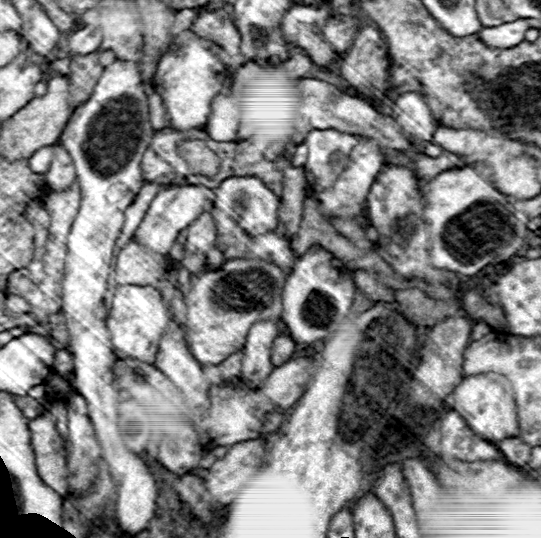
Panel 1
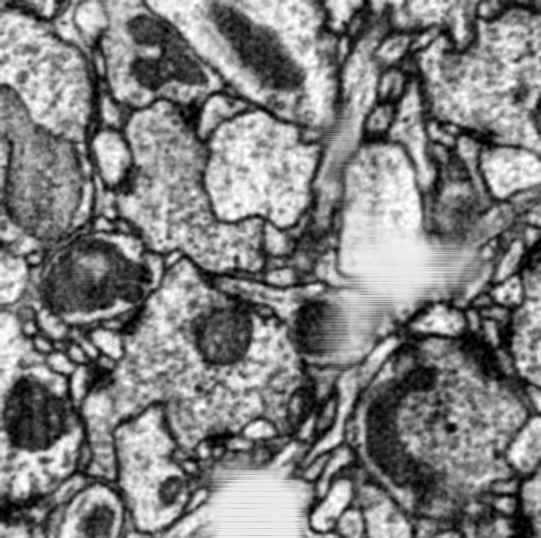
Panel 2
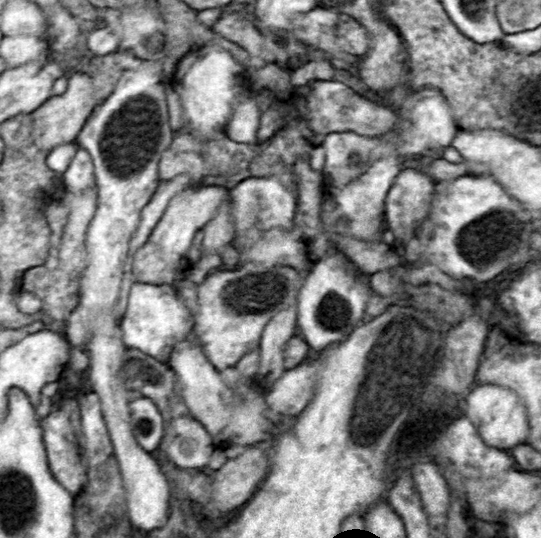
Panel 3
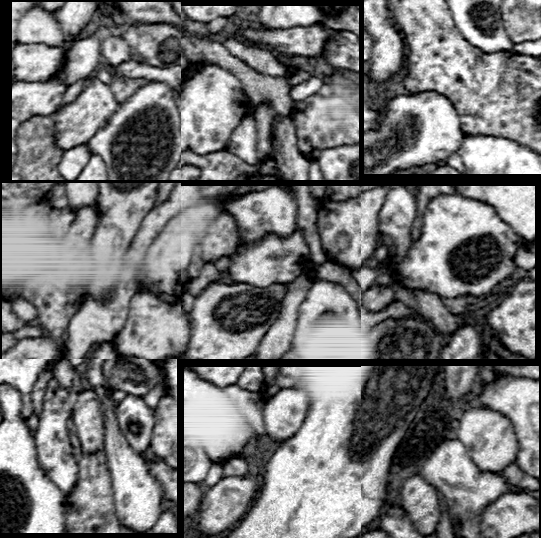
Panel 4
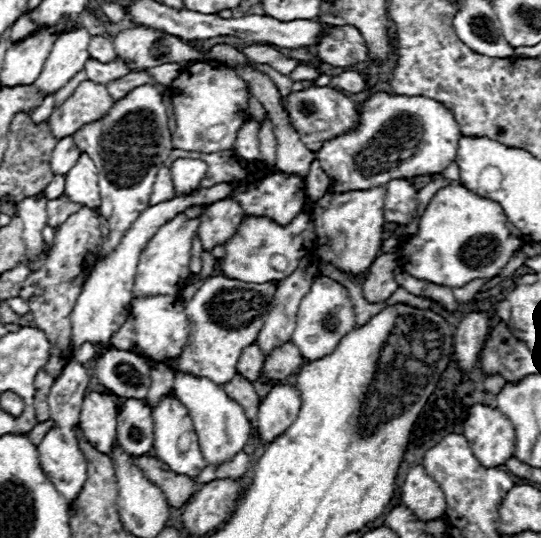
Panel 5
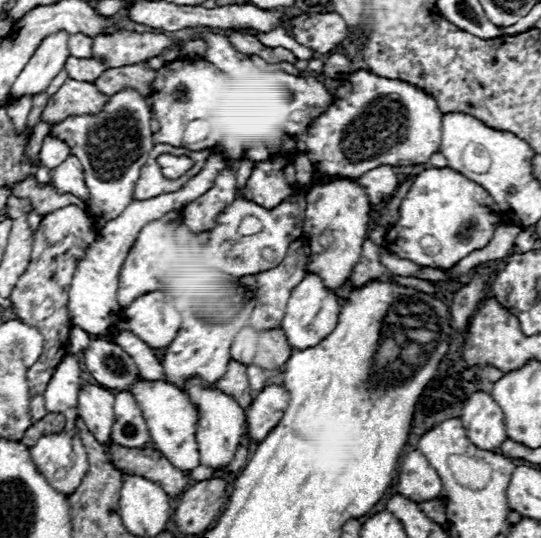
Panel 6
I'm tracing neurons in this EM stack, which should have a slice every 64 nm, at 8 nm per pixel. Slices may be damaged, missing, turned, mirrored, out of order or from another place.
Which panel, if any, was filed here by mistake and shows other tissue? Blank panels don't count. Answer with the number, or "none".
2

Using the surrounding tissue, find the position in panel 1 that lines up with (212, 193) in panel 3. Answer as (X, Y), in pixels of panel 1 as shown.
(195, 193)

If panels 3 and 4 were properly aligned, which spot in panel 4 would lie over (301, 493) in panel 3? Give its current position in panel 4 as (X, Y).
(297, 511)

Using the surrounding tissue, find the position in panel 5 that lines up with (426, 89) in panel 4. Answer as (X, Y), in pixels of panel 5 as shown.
(423, 94)

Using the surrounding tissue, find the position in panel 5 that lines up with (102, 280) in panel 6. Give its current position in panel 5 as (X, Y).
(112, 285)

